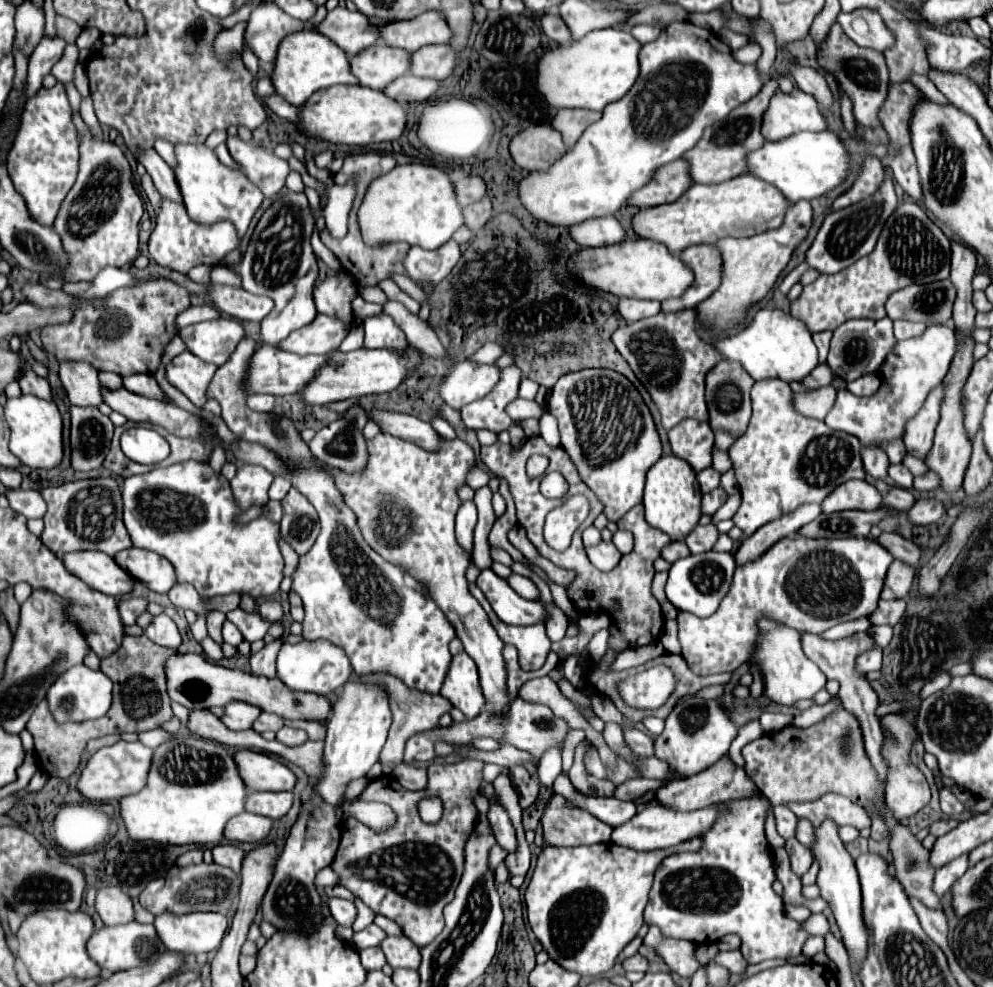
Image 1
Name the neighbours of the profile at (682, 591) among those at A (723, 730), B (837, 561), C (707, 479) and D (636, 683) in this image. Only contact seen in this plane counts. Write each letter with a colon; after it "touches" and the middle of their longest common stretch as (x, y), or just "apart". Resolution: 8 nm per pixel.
A: apart
B: touches (718, 604)
C: apart
D: apart

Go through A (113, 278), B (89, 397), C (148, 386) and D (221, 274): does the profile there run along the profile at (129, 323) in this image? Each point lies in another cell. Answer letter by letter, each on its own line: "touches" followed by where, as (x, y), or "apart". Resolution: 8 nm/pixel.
A: touches (112, 292)
B: touches (81, 361)
C: touches (138, 373)
D: apart

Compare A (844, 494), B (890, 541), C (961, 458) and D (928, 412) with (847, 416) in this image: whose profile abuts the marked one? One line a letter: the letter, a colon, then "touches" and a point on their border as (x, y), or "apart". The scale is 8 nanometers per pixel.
A: apart
B: apart
C: touches (952, 358)
D: touches (918, 411)

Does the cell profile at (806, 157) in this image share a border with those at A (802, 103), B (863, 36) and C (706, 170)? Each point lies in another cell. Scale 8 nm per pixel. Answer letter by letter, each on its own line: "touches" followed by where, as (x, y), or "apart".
A: touches (795, 133)
B: apart
C: touches (749, 153)

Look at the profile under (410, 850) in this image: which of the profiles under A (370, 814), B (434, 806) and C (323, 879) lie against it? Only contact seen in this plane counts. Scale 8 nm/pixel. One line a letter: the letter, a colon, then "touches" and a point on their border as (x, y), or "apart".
A: touches (367, 825)
B: touches (438, 818)
C: touches (334, 873)

